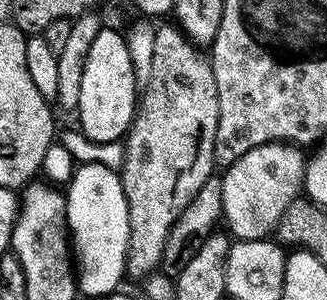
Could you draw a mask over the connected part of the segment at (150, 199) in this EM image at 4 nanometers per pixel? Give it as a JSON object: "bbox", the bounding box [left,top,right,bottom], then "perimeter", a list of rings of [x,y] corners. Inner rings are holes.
{"bbox":[118,24,220,279],"perimeter":[[[175,24],[157,25],[154,36],[153,74],[142,90],[142,105],[132,119],[132,128],[123,145],[123,165],[118,173],[124,185],[126,204],[130,212],[130,244],[128,245],[127,277],[147,279],[159,267],[162,248],[166,248],[166,236],[174,228],[174,220],[182,216],[186,204],[194,200],[198,188],[213,177],[214,144],[216,129],[220,123],[218,84],[214,80],[212,63],[202,55],[201,47],[189,42],[188,37]]]}

